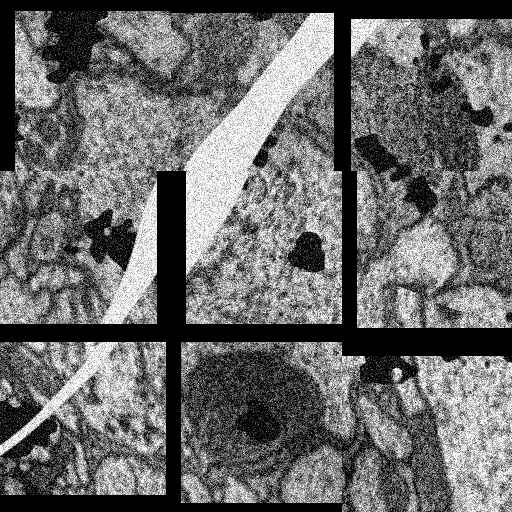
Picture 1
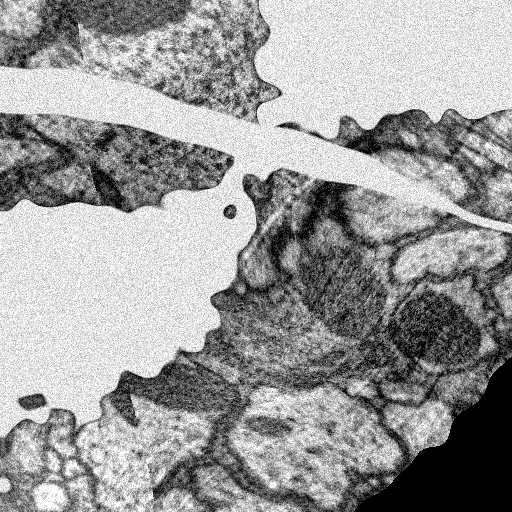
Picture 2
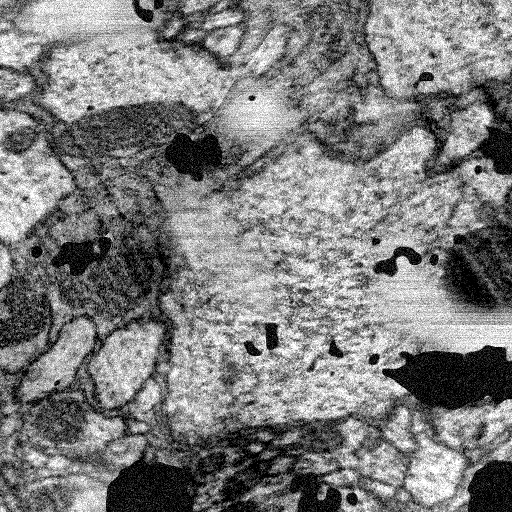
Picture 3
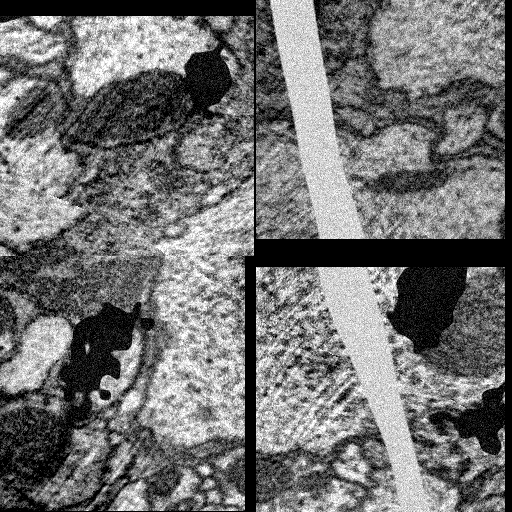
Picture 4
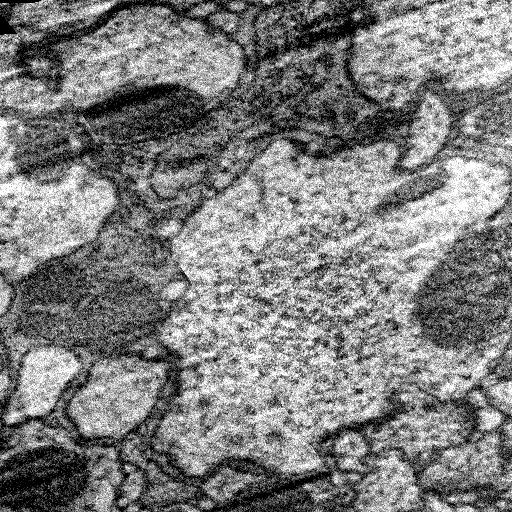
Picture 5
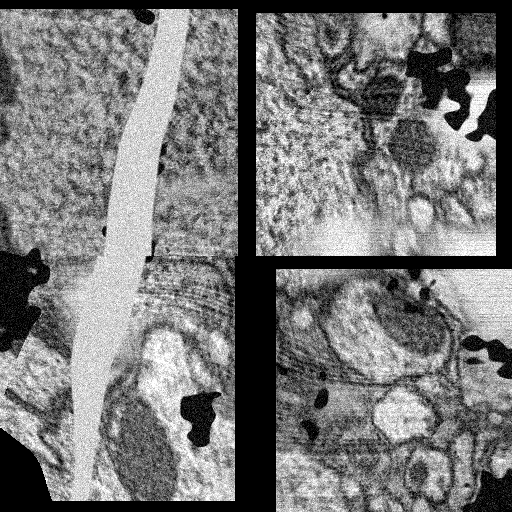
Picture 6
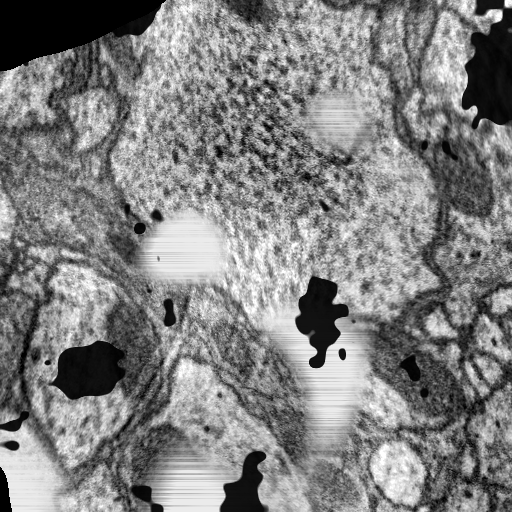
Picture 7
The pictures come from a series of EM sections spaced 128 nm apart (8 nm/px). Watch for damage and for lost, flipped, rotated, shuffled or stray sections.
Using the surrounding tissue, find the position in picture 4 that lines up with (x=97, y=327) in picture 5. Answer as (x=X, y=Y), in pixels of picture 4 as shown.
(x=96, y=288)

